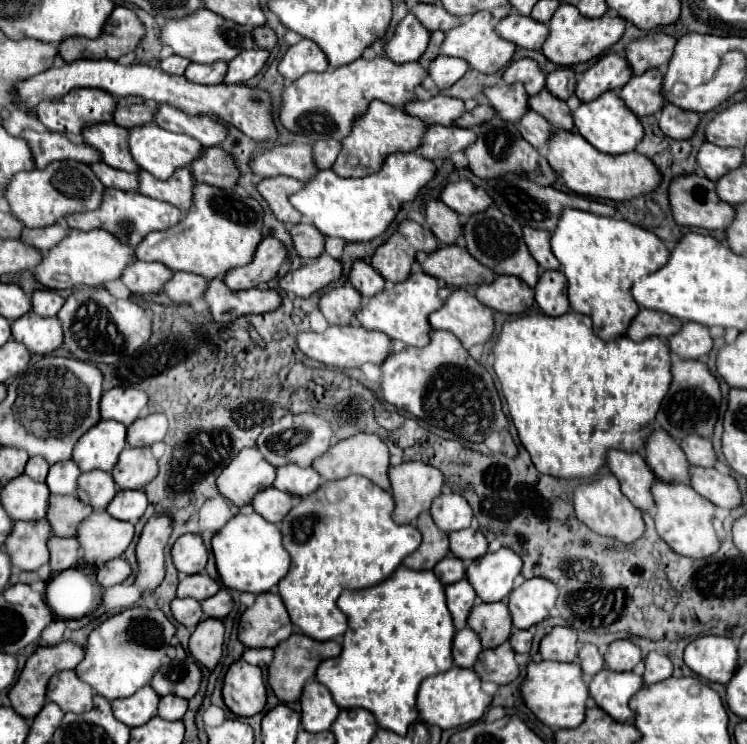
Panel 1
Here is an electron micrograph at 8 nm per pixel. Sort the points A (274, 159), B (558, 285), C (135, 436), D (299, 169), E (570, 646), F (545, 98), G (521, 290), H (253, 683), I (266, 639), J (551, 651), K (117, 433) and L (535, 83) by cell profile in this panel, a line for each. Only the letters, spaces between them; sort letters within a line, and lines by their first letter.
A D
B
C
E J
F
G
H
I
K
L

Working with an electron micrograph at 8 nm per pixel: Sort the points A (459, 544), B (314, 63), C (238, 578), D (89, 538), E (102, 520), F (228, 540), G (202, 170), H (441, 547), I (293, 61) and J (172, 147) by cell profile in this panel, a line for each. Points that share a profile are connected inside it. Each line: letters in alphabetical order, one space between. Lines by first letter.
A
B I
C F
D E
G
H
J

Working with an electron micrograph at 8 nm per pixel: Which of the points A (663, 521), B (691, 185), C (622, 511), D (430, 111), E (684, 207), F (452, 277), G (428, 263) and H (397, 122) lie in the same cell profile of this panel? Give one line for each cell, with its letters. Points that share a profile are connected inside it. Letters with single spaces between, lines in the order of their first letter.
A
B E
C
D
F G
H

